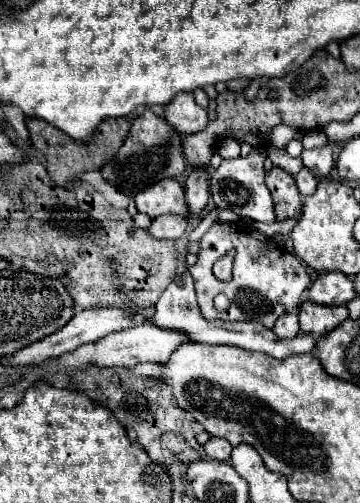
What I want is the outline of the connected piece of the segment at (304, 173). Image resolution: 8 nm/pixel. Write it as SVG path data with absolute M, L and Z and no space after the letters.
M301 169L297 175L295 175L295 181L297 181L297 187L299 187L299 193L301 193L301 197L307 197L307 195L311 195L311 193L315 193L315 189L317 189L317 183L319 183L319 179L317 179L317 175L313 173L313 171L309 171L309 169Z

